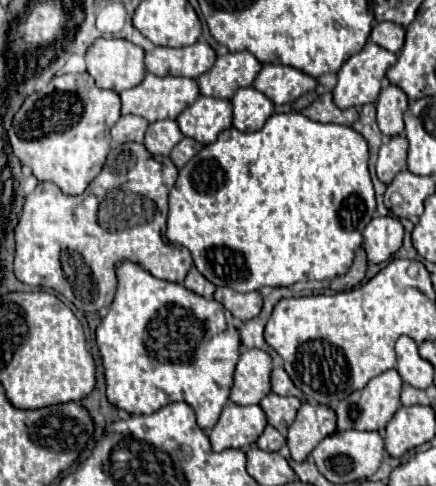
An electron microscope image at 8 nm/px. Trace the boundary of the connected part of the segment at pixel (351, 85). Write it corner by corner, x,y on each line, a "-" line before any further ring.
367,42
361,52
353,54
337,72
339,80
333,90
333,100
339,108
361,108
365,104
371,104
377,100
381,90
381,80
385,78
385,72
397,62
395,52
387,52
385,48
379,48
375,42

